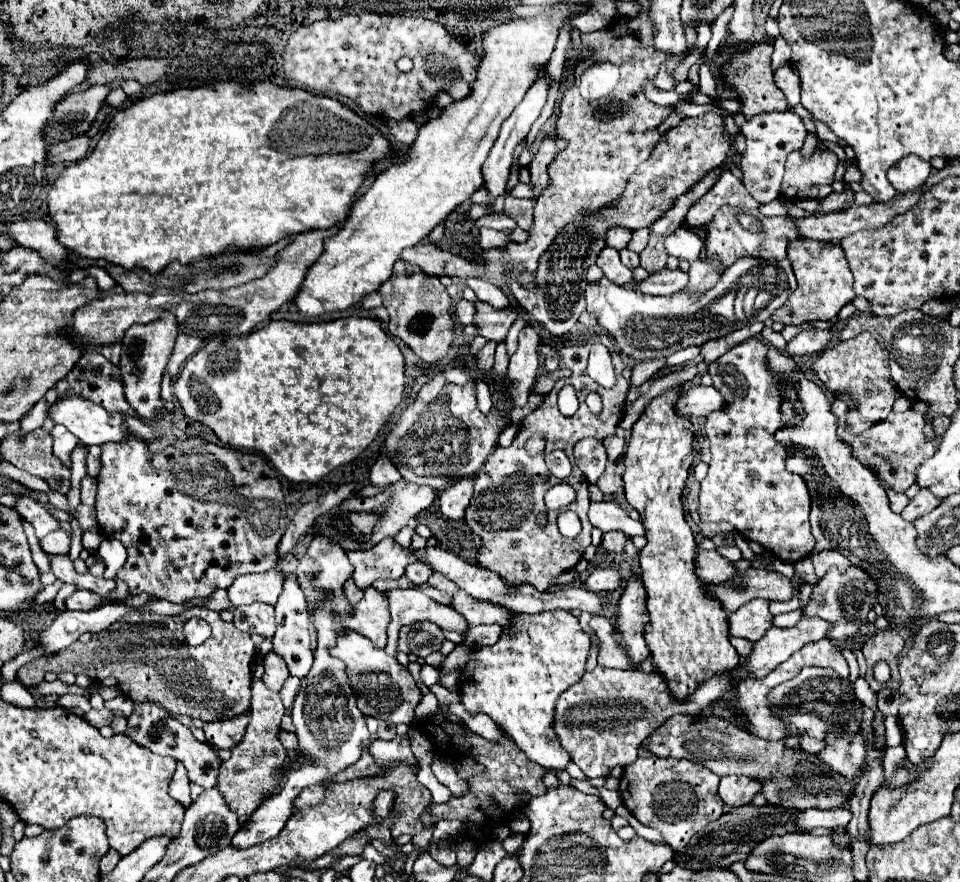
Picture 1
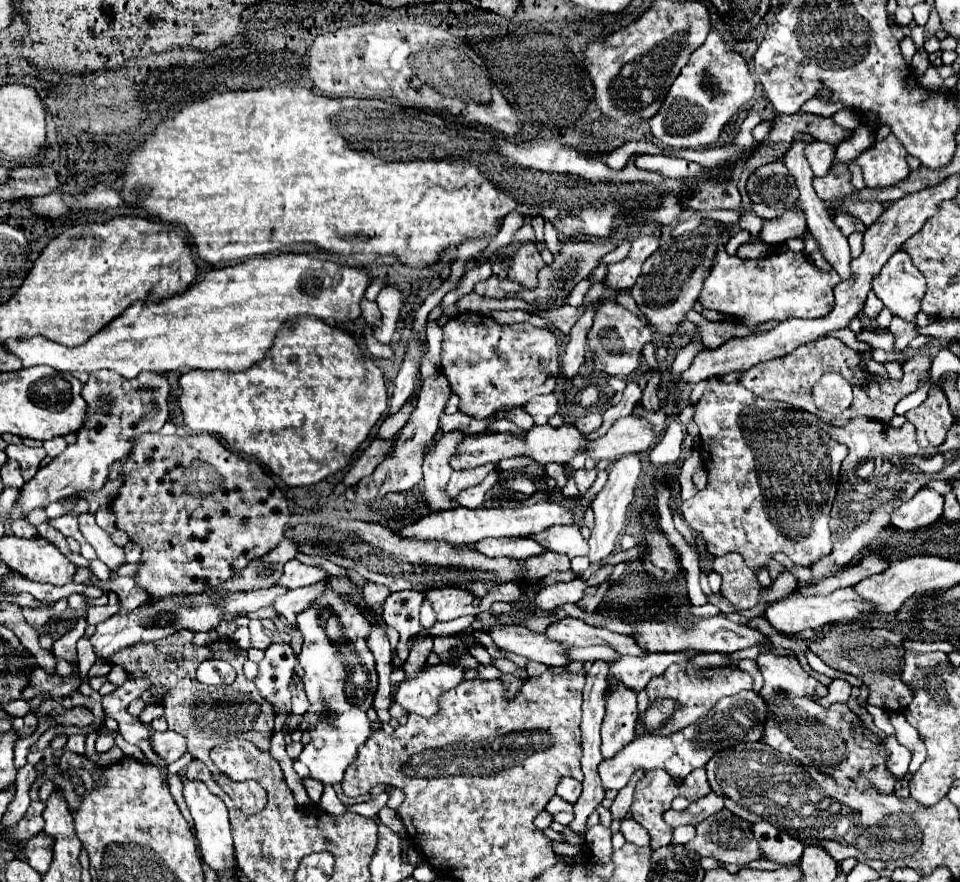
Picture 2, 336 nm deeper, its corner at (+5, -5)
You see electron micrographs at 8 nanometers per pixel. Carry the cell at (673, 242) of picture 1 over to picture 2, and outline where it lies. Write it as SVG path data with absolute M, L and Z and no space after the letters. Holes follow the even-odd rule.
M707 219L702 222L707 228L718 227L722 235L718 241L714 267L711 268L710 277L704 279L704 287L698 297L704 309L716 309L724 315L732 315L744 325L756 325L768 319L784 321L790 317L814 319L832 311L832 289L836 283L840 283L840 277L836 277L834 269L822 271L806 253L794 251L772 253L758 259L730 257L725 251L730 236L728 229L719 221Z

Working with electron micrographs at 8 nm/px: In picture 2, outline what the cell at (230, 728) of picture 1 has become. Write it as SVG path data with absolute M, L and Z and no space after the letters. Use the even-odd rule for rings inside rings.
M166 731L166 733L152 733L152 745L154 751L168 763L178 761L182 755L188 753L188 741L184 735L176 731Z

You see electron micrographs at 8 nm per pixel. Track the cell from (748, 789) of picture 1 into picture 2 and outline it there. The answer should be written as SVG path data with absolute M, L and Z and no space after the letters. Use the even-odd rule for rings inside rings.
M708 793L700 801L692 801L690 807L684 809L684 811L668 809L664 813L664 821L668 825L672 825L672 827L678 827L678 825L698 825L706 817L720 813L722 807L724 807L724 801L716 793Z

